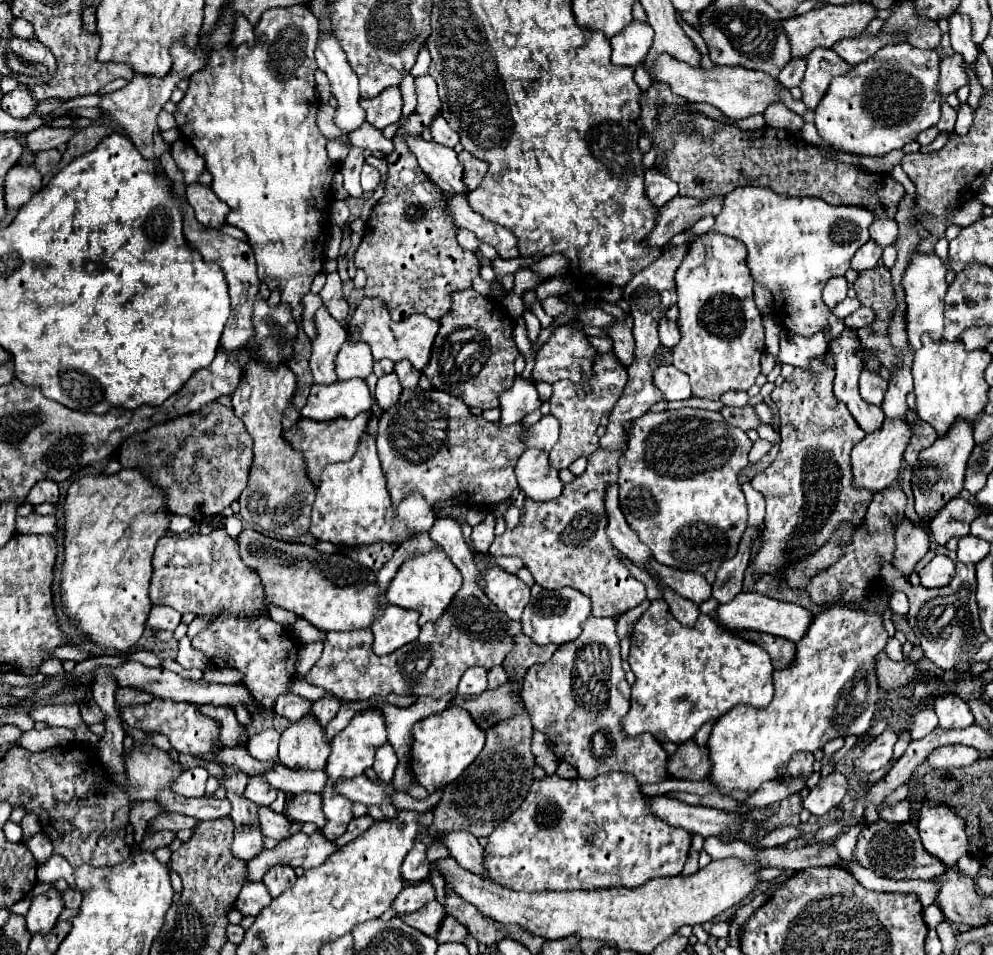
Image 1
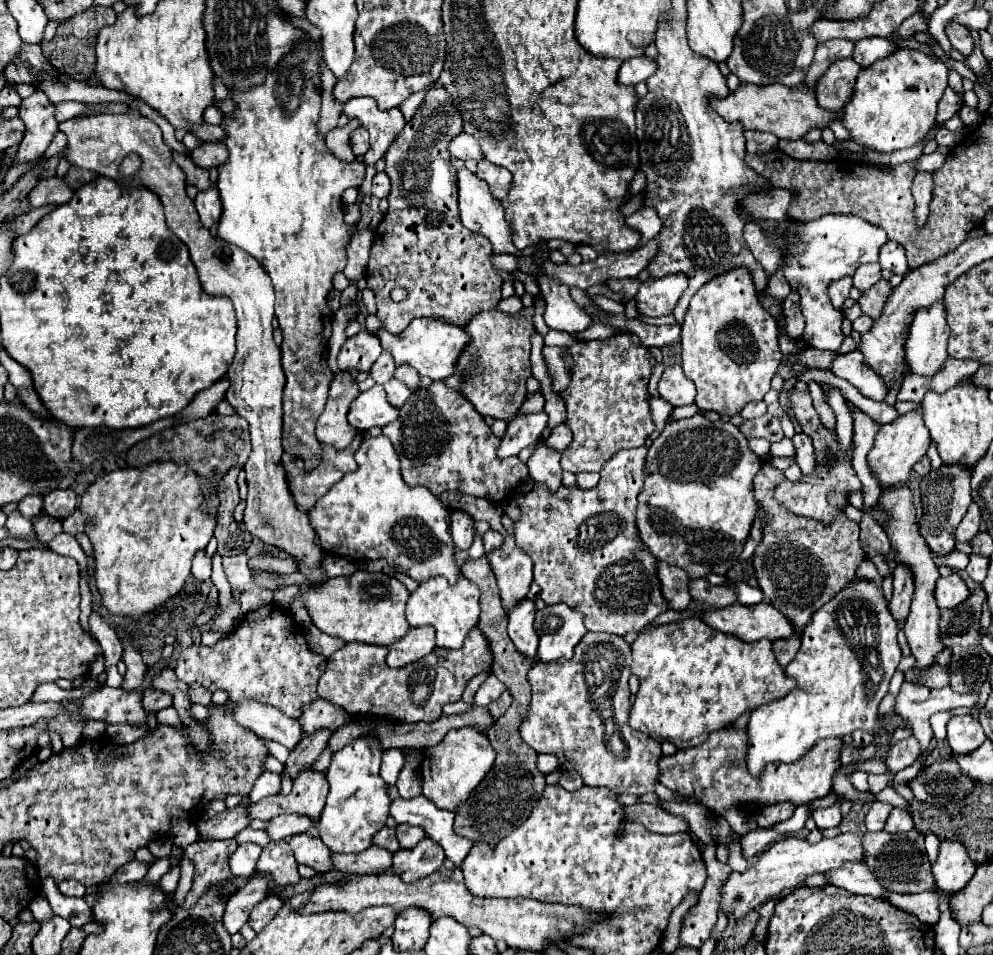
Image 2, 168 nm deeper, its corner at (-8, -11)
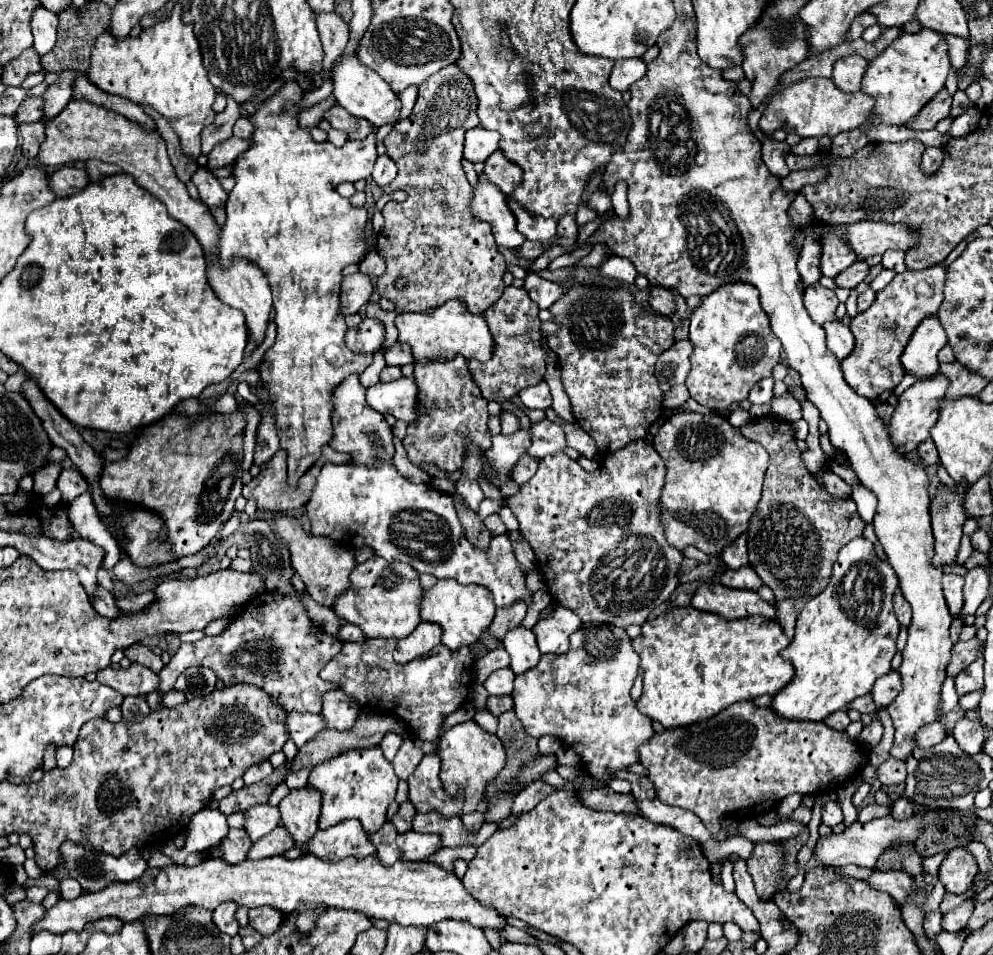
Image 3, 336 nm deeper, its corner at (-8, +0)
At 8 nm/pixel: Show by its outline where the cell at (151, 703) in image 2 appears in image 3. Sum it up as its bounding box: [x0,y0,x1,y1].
[158,592,340,712]

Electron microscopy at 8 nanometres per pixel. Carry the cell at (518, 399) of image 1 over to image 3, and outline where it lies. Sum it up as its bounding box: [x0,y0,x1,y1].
[488,428,530,486]

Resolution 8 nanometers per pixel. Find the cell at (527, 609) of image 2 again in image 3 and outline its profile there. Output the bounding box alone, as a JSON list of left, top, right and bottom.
[504,624,540,674]

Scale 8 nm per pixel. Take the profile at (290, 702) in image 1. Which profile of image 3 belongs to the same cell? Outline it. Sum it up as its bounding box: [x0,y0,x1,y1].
[320,690,360,730]

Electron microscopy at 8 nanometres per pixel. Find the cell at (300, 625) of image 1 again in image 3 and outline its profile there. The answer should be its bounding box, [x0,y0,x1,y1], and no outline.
[334,624,364,642]

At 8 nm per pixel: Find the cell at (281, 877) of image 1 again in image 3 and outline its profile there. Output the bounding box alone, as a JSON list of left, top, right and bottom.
[248,826,294,860]

